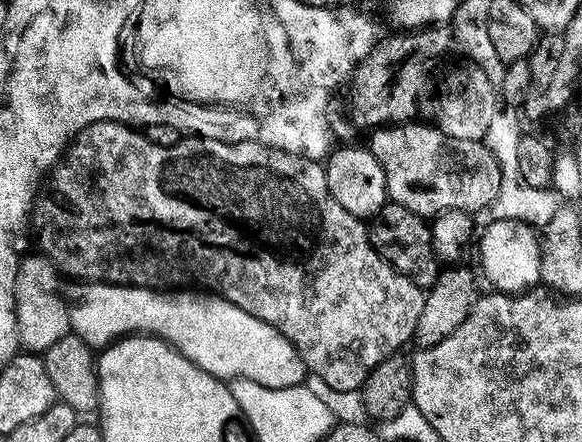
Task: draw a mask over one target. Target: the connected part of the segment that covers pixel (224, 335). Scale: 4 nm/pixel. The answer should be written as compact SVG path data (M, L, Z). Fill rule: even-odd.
M88 282L79 287L74 299L68 302L69 324L72 333L92 348L105 348L123 336L149 336L162 339L192 364L223 380L247 378L268 388L284 388L299 385L307 377L308 371L301 356L283 334L264 324L264 320L244 312L244 308L235 302L227 302L220 294L197 294L194 290L183 288L123 286L117 282Z

